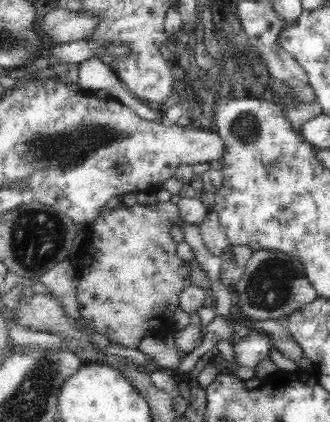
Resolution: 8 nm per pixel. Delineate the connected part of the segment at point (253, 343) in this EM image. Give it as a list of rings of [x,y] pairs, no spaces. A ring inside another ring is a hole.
[[[252,333],[246,340],[234,341],[234,361],[236,366],[255,369],[268,356],[272,345],[271,336]]]

